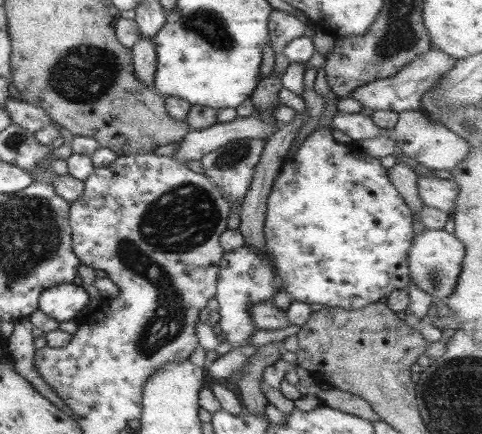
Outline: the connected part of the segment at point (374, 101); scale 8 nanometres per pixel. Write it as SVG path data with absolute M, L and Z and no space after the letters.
M430 48L426 53L414 57L410 63L404 65L396 74L378 79L368 84L354 88L348 97L357 100L362 108L372 111L384 110L396 114L404 111L419 111L422 107L422 96L428 88L440 79L444 72L448 72L457 60L449 57L440 49Z

